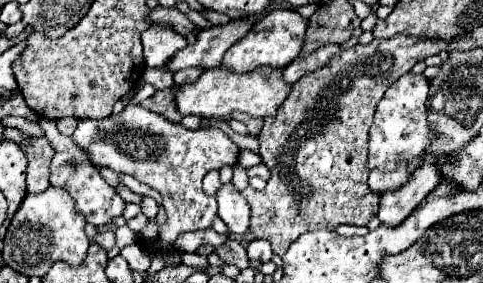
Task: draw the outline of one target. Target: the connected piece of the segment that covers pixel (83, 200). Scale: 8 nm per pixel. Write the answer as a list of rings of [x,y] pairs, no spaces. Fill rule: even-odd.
[[[39,120],[39,126],[45,132],[45,138],[55,146],[55,156],[53,156],[53,162],[51,162],[51,178],[49,178],[51,186],[65,188],[71,194],[71,198],[75,200],[75,210],[79,214],[83,214],[85,222],[89,222],[93,226],[103,226],[109,220],[121,216],[123,208],[125,208],[125,202],[103,180],[103,176],[99,174],[99,170],[95,166],[93,168],[89,166],[87,158],[83,158],[83,152],[75,146],[75,142],[71,142],[69,136],[59,134],[55,122],[51,122],[51,120]]]

